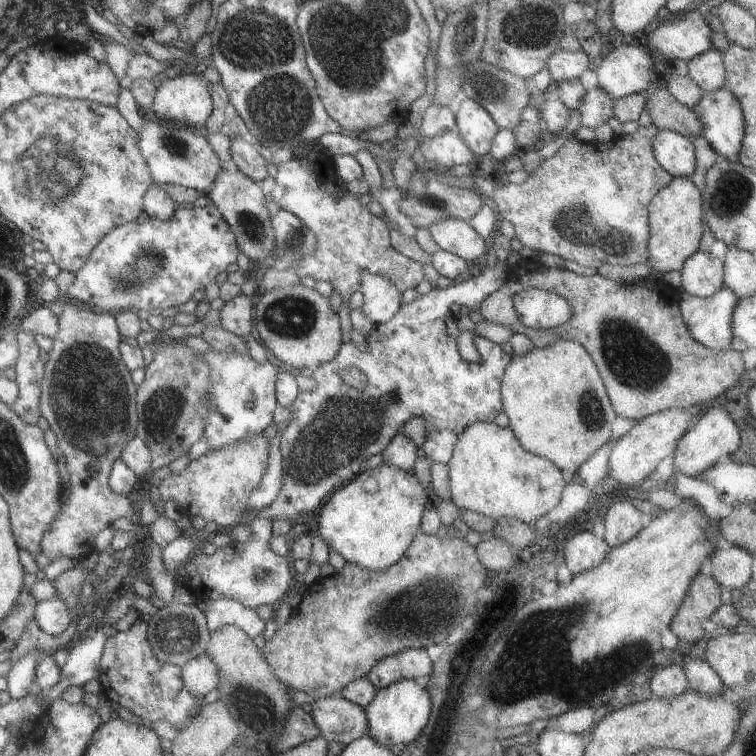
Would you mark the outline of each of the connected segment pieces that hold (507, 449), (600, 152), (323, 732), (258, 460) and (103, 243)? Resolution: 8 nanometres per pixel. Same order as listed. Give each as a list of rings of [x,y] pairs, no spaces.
[[[493,421],[471,422],[469,426],[465,426],[455,440],[453,453],[446,466],[447,492],[451,502],[458,508],[479,513],[494,521],[511,518],[529,526],[538,525],[540,518],[559,503],[563,486],[566,484],[561,471],[553,462],[522,450],[513,432],[508,427],[497,426]]]
[[[649,124],[645,127],[638,127],[633,134],[613,136],[613,138],[606,144],[599,144],[597,142],[580,142],[576,139],[566,140],[566,142],[560,146],[555,154],[547,160],[541,160],[539,165],[531,172],[527,172],[527,177],[520,184],[503,184],[501,188],[493,188],[489,192],[489,199],[493,200],[495,206],[497,206],[497,216],[500,220],[507,221],[513,225],[514,238],[517,238],[523,247],[530,248],[531,250],[537,250],[539,253],[549,253],[563,260],[569,260],[575,262],[583,267],[592,267],[597,269],[602,263],[608,263],[609,265],[621,265],[625,267],[636,265],[637,263],[646,264],[647,262],[647,206],[651,201],[651,198],[671,180],[671,176],[658,166],[658,163],[653,157],[651,144],[653,136],[657,132],[657,128],[653,124]]]
[[[339,693],[314,700],[311,703],[311,712],[309,714],[313,722],[315,722],[315,726],[317,726],[320,736],[325,738],[327,743],[334,741],[345,746],[366,733],[367,718],[365,718],[365,708],[344,700]]]
[[[257,434],[257,438],[253,440],[235,442],[233,446],[225,446],[225,448],[213,450],[213,452],[206,452],[203,456],[189,461],[180,472],[169,473],[159,482],[157,487],[161,504],[167,500],[173,500],[181,515],[186,515],[188,518],[200,516],[206,522],[215,522],[217,526],[227,531],[239,524],[241,514],[245,514],[245,510],[247,510],[245,502],[247,502],[249,494],[259,485],[266,470],[267,458],[268,446],[261,434]]]
[[[176,206],[173,215],[163,222],[150,219],[137,224],[130,221],[110,229],[93,246],[83,266],[75,272],[73,282],[65,289],[64,294],[60,294],[59,300],[105,314],[117,314],[123,310],[136,313],[139,310],[177,307],[187,302],[195,291],[205,289],[218,274],[236,262],[237,254],[239,252],[235,236],[215,206]]]

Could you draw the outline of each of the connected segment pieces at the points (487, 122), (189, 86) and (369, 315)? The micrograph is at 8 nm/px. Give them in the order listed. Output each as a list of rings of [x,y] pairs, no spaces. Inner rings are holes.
[[[464,99],[454,114],[454,129],[465,146],[478,160],[489,152],[493,136],[498,132],[489,114],[473,100]]]
[[[189,69],[175,78],[160,78],[160,85],[156,88],[148,114],[156,118],[181,122],[183,125],[197,129],[208,121],[211,110],[211,85],[201,73],[193,74],[193,71]]]
[[[363,272],[358,291],[363,295],[361,312],[373,326],[392,318],[401,306],[401,290],[383,276]]]

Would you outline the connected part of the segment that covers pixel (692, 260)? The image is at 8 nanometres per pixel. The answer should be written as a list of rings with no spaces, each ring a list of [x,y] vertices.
[[[697,250],[685,260],[678,293],[705,298],[722,288],[722,263],[707,250]]]

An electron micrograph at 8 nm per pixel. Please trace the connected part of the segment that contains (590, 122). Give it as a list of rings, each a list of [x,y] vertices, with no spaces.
[[[597,88],[585,91],[579,106],[575,108],[579,114],[580,126],[593,129],[606,122],[612,116],[613,102],[605,92]]]

